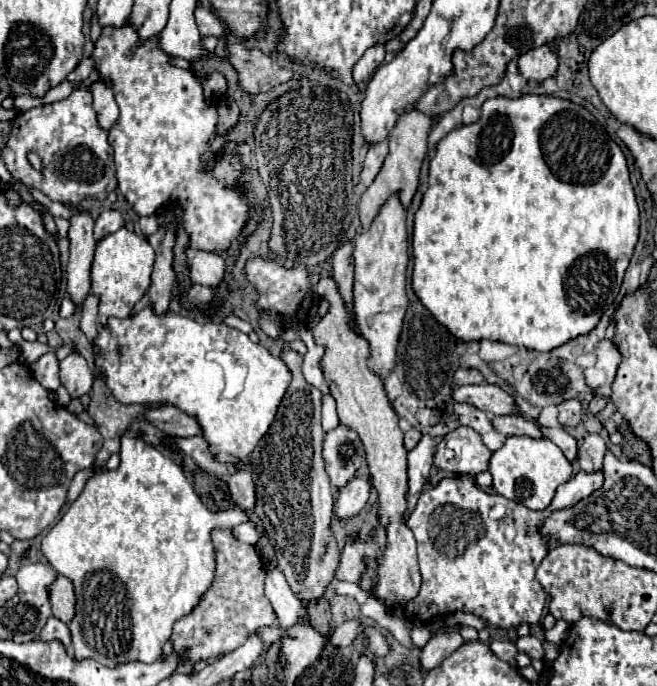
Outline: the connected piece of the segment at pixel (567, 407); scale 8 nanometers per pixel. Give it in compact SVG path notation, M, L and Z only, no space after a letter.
M567 399L567 401L559 403L557 409L559 409L559 423L563 427L575 427L583 419L583 409L577 399Z

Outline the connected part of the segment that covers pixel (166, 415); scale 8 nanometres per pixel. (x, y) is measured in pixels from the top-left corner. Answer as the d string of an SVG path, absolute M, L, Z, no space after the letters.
M165 405L159 409L151 409L147 413L147 421L161 431L173 435L173 437L195 437L201 435L201 425L195 417L183 413L181 409L173 405Z

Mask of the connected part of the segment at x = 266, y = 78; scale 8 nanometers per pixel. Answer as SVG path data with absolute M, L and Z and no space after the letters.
M227 35L229 61L239 73L239 81L247 93L267 93L269 89L287 83L293 77L291 69L279 67L271 57L263 55L259 49L247 49Z

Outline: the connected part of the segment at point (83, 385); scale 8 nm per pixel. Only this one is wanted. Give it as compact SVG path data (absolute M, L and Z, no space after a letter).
M73 351L61 361L61 383L67 387L73 399L81 397L83 393L89 393L93 379L93 371L81 353Z

